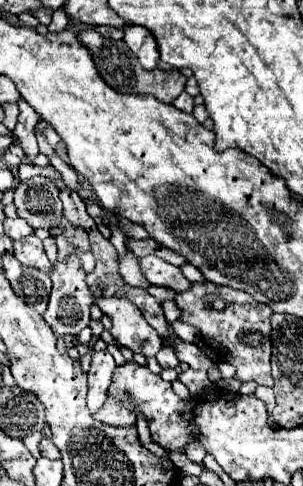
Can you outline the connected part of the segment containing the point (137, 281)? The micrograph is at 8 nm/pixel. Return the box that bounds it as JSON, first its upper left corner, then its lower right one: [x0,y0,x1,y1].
[120,251,150,289]

